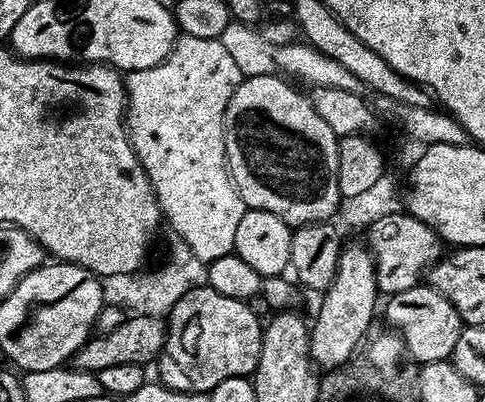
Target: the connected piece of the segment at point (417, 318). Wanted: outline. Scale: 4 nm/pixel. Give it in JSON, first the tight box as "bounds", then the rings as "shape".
{"bounds":[385,283,464,366],"shape":[[[420,283],[412,290],[404,290],[389,297],[385,304],[385,323],[406,343],[406,351],[411,360],[423,366],[438,360],[449,361],[453,357],[456,338],[460,338],[464,325],[460,314],[456,314],[452,302],[448,302],[444,294],[425,283]]]}

